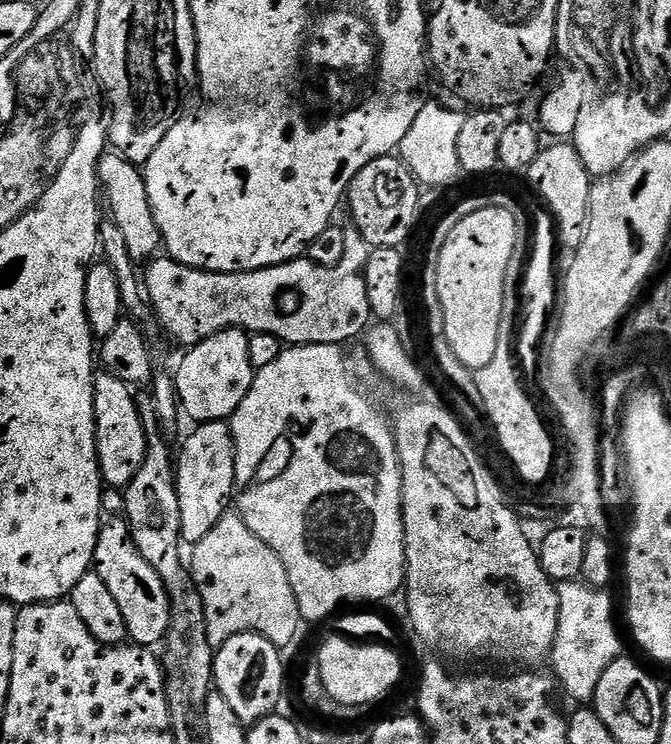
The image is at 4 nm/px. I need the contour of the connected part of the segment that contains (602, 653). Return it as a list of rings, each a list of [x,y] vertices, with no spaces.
[[[580,580],[557,583],[556,593],[560,599],[560,618],[550,653],[551,671],[562,692],[564,688],[570,699],[588,702],[595,697],[598,682],[602,682],[602,674],[622,656],[620,632],[612,617],[612,600],[607,596],[607,591]]]

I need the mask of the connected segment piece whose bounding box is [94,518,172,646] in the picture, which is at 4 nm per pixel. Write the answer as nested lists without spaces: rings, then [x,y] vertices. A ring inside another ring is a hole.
[[[108,518],[101,523],[98,542],[94,550],[94,571],[106,582],[110,594],[122,609],[122,618],[126,618],[128,640],[141,646],[156,646],[168,634],[172,606],[168,602],[168,592],[164,589],[162,578],[138,554],[136,544],[132,540],[132,532],[128,529],[127,519]]]

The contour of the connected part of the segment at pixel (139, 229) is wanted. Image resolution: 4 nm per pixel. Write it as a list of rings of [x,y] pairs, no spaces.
[[[105,154],[100,159],[100,186],[106,208],[110,211],[110,218],[122,230],[124,240],[133,261],[148,262],[161,251],[162,241],[158,222],[154,222],[154,214],[150,206],[150,198],[146,194],[146,182],[143,171],[137,165],[119,154]]]

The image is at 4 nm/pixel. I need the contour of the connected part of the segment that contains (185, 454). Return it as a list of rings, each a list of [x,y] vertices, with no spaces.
[[[227,421],[199,423],[193,434],[183,439],[182,448],[176,458],[176,489],[179,498],[181,539],[190,546],[206,536],[217,522],[229,511],[230,498],[236,490],[236,447],[233,444],[231,425]]]

